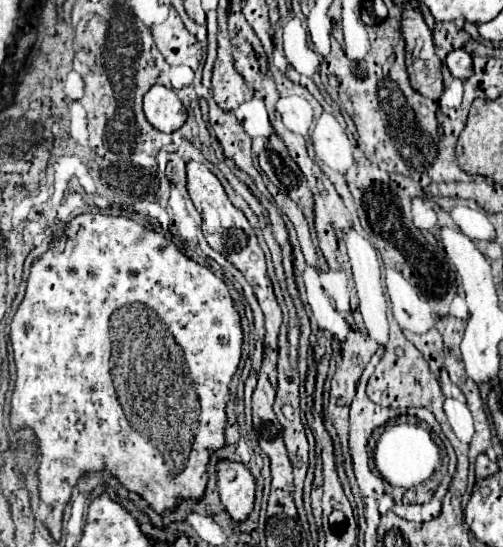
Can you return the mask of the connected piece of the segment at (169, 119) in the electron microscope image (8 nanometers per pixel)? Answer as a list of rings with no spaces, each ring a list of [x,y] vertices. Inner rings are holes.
[[[156,84],[144,96],[144,114],[146,120],[160,132],[176,132],[186,122],[186,108],[178,96]]]

